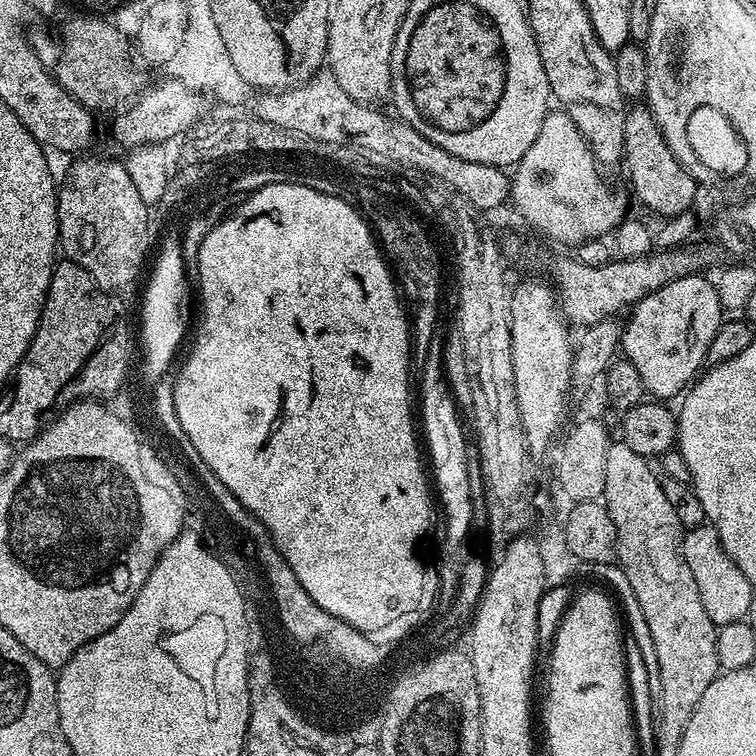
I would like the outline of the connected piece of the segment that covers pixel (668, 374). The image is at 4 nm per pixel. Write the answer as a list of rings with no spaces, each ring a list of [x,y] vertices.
[[[700,274],[683,276],[654,290],[634,305],[630,312],[632,317],[624,324],[623,359],[630,361],[634,370],[642,374],[645,393],[657,401],[668,402],[671,396],[679,397],[697,379],[698,373],[705,367],[710,342],[714,342],[714,334],[725,319],[726,313],[718,302],[715,283],[702,277]]]

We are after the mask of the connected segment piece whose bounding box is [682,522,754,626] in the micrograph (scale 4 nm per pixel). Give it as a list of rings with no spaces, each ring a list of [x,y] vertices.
[[[707,522],[697,528],[689,528],[683,533],[682,547],[686,566],[690,566],[690,574],[694,574],[698,595],[702,598],[706,614],[710,614],[710,622],[719,626],[744,620],[754,599],[754,585],[746,578],[746,574],[742,574],[742,570],[738,570],[734,558],[730,558],[722,546],[718,530],[714,530]]]

